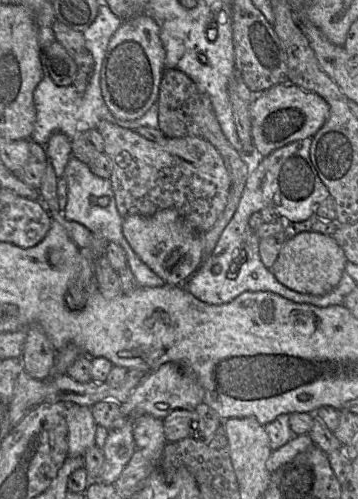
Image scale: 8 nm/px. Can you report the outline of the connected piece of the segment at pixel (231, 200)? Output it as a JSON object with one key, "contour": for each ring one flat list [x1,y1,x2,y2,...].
{"contour":[[171,68,163,73,157,100,159,129,167,138,198,137,210,142,220,153,230,177,230,191,224,211,214,226,203,234,203,260,214,250,223,230,232,219,241,199,249,175,242,156,234,149,224,135,216,118,209,97,200,91,195,82,184,72]]}

